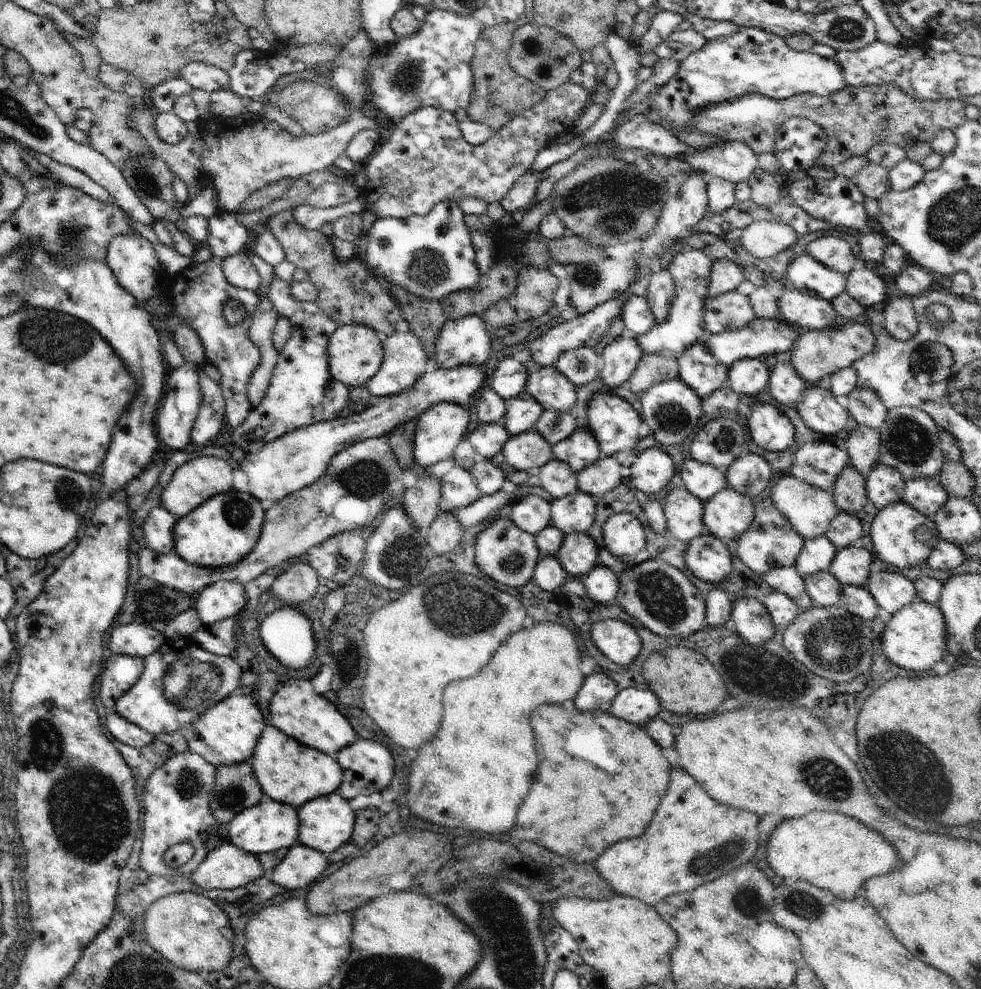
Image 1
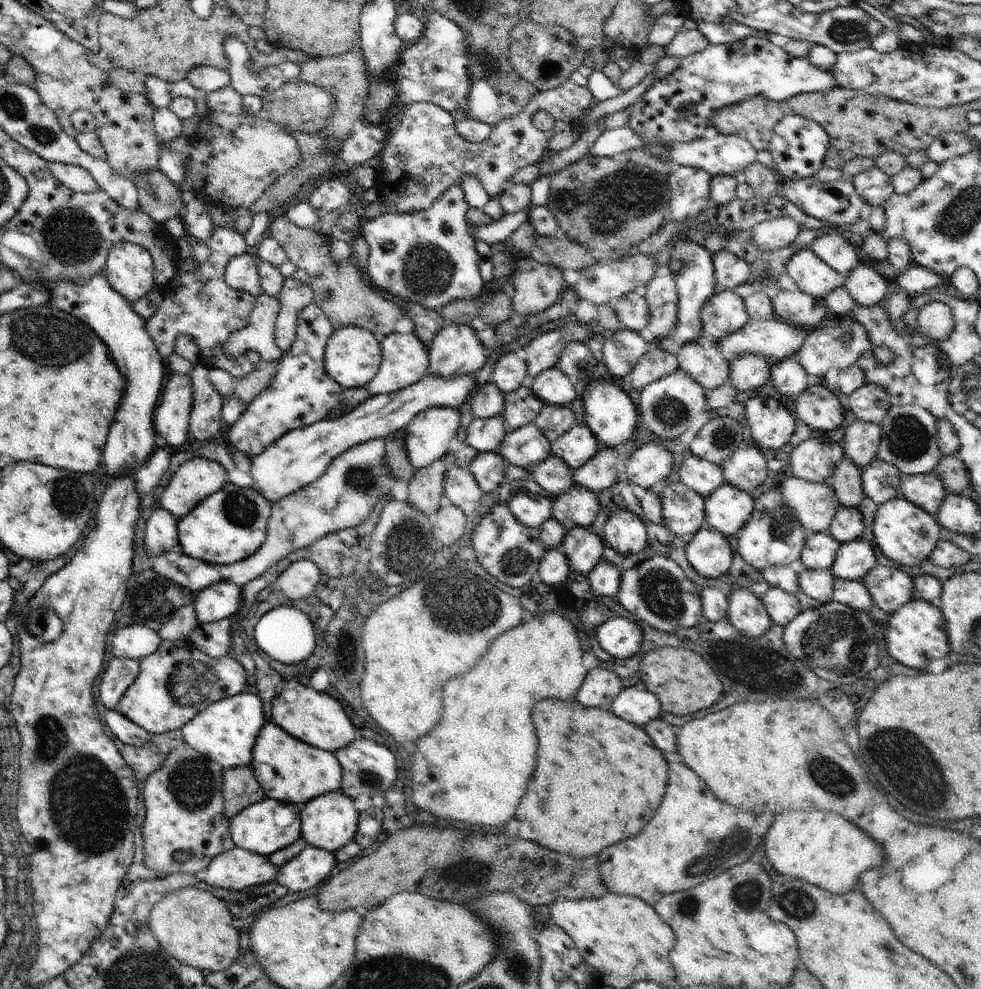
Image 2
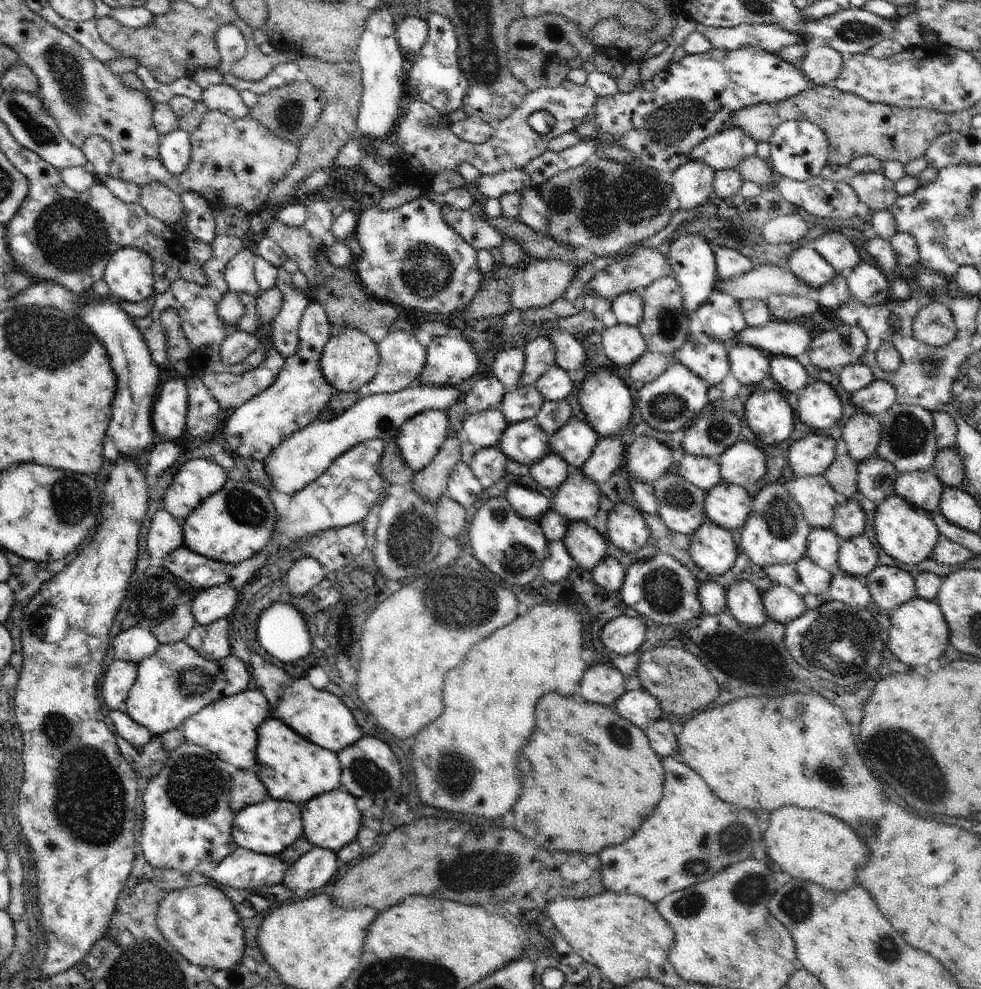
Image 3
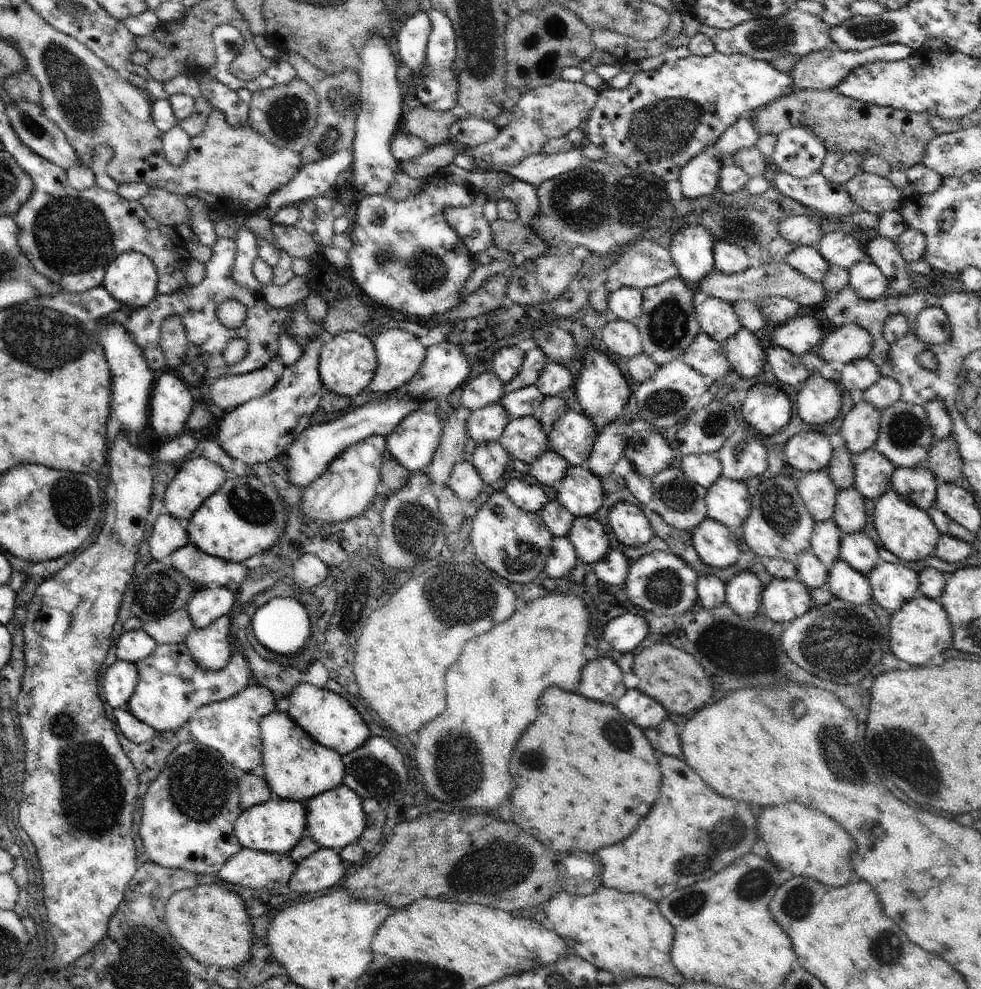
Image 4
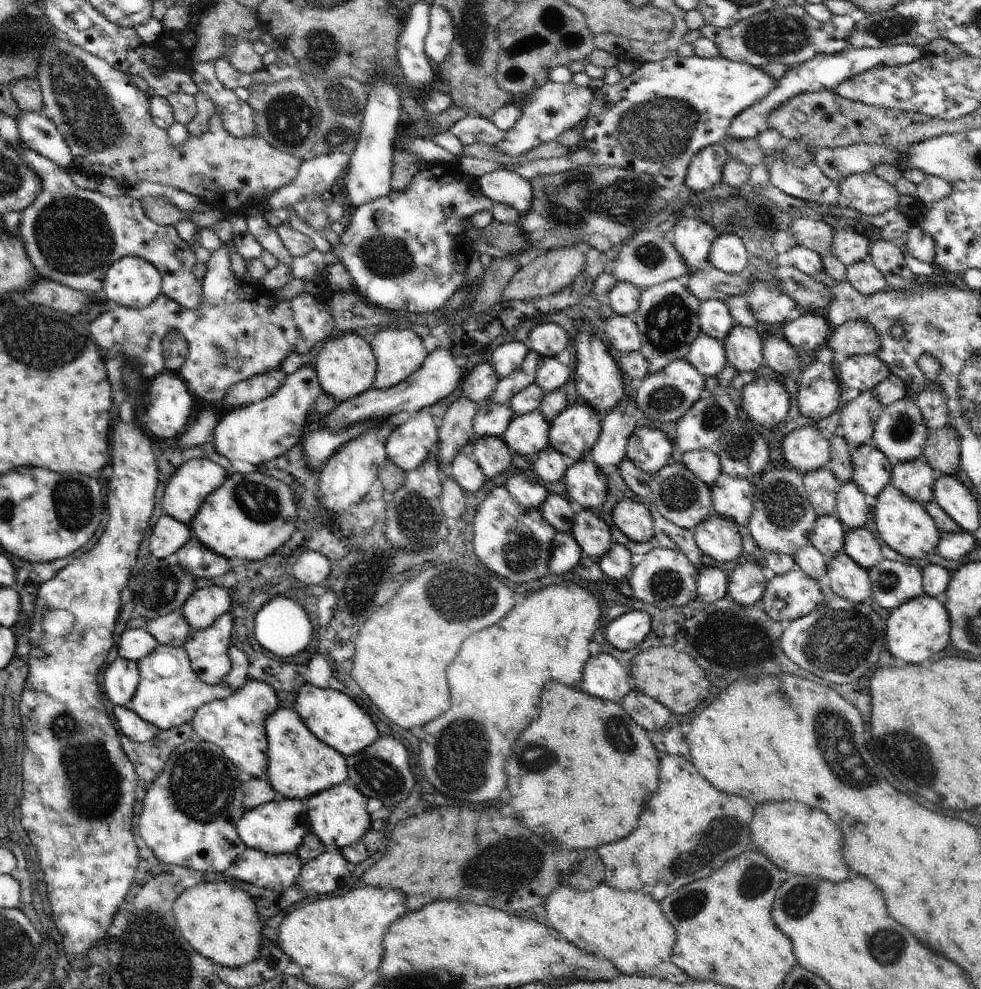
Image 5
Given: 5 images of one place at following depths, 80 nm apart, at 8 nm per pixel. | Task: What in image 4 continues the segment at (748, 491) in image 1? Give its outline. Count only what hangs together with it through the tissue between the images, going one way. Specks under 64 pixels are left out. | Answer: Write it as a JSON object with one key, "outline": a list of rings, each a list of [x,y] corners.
{"outline":[[[741,420],[737,429],[724,441],[722,448],[714,454],[721,462],[722,475],[732,480],[743,481],[746,478],[760,476],[769,467],[766,447],[758,438],[750,436]]]}

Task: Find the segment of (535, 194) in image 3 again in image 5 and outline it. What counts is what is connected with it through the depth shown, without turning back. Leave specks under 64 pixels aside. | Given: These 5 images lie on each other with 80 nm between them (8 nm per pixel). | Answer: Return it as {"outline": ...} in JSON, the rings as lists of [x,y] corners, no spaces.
{"outline":[[[497,169],[477,179],[482,192],[496,203],[513,206],[520,214],[528,212],[534,200],[531,182],[518,171]]]}

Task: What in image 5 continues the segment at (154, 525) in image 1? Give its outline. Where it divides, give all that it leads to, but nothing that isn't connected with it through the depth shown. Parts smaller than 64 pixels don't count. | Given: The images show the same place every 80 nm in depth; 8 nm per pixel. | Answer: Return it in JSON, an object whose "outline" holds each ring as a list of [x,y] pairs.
{"outline":[[[162,515],[150,537],[151,553],[160,560],[172,556],[194,536],[189,525],[182,524],[170,515]]]}

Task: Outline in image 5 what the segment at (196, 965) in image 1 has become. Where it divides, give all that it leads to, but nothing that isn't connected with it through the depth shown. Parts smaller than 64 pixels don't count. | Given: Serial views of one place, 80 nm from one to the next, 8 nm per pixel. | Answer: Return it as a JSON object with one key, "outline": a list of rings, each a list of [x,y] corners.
{"outline":[[[219,879],[215,882],[201,882],[199,885],[193,886],[185,890],[176,900],[173,906],[173,913],[182,932],[182,936],[186,938],[196,952],[204,954],[206,958],[220,962],[222,966],[244,966],[250,964],[252,960],[256,960],[260,956],[260,948],[262,948],[262,920],[255,898],[240,886],[232,885],[231,880]]]}

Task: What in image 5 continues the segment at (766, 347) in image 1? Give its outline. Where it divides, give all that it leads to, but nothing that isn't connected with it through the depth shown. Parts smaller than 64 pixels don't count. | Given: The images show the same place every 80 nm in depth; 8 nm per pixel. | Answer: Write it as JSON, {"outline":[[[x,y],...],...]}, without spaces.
{"outline":[[[808,311],[803,315],[794,314],[784,325],[782,336],[785,336],[794,348],[806,350],[809,353],[825,345],[829,338],[828,332],[832,328],[826,316],[815,311]]]}

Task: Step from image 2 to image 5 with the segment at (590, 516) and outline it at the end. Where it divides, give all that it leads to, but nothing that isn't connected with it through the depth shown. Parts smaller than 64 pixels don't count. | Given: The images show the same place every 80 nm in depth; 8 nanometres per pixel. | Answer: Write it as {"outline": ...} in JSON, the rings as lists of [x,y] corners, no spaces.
{"outline":[[[585,456],[577,460],[563,476],[567,486],[567,499],[580,509],[597,509],[604,504],[608,494],[609,476],[606,470]]]}

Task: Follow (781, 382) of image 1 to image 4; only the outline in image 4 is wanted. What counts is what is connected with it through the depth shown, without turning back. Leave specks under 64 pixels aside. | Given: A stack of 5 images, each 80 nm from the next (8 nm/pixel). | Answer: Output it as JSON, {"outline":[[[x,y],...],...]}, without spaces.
{"outline":[[[776,345],[767,348],[765,353],[768,368],[780,382],[802,388],[811,372],[800,362],[799,356],[792,354],[787,348]]]}

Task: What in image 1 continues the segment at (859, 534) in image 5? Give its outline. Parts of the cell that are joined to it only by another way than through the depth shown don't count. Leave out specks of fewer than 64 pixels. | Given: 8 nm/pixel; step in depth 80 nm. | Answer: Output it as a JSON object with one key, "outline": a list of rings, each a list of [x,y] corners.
{"outline":[[[848,546],[837,552],[829,572],[842,586],[866,586],[869,584],[873,552],[868,548]]]}

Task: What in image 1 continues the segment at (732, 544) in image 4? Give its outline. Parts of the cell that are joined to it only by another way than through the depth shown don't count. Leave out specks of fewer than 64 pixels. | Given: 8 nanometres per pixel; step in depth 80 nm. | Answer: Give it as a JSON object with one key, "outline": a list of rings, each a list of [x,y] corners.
{"outline":[[[704,532],[687,544],[686,566],[696,578],[719,584],[732,572],[732,556],[725,540]]]}

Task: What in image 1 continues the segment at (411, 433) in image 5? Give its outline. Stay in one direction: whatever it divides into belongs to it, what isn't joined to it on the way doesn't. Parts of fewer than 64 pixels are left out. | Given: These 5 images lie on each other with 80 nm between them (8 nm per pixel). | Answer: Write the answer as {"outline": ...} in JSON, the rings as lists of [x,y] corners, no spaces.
{"outline":[[[440,402],[440,404],[430,406],[425,412],[422,412],[418,418],[416,436],[414,436],[414,442],[412,442],[414,464],[427,469],[440,461],[451,457],[455,458],[455,450],[468,428],[469,416],[468,406],[460,406],[460,404],[454,404],[454,402]]]}

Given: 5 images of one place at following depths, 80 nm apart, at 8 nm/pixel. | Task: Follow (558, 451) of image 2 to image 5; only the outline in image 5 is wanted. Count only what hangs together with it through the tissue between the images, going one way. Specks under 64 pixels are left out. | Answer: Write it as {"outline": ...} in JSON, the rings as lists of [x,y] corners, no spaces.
{"outline":[[[578,396],[551,422],[549,446],[568,455],[574,462],[588,456],[601,433],[603,415]]]}

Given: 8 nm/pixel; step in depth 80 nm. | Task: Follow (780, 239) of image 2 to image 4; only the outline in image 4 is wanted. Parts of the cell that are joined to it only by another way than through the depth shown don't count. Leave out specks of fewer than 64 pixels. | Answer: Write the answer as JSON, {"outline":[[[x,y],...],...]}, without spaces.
{"outline":[[[796,215],[778,222],[773,234],[782,235],[788,242],[800,245],[818,244],[824,234],[820,222],[814,222],[814,218],[806,215]]]}

